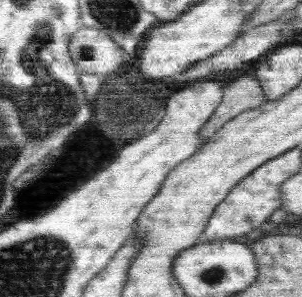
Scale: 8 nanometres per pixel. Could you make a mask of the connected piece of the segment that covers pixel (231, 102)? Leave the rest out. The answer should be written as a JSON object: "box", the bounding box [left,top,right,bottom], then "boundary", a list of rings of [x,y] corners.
{"box":[199,75,266,139],"boundary":[[[253,75],[235,78],[233,82],[224,84],[221,102],[212,118],[205,122],[199,137],[203,137],[203,139],[212,137],[233,118],[240,116],[246,110],[255,109],[265,102],[266,94],[260,80]]]}

